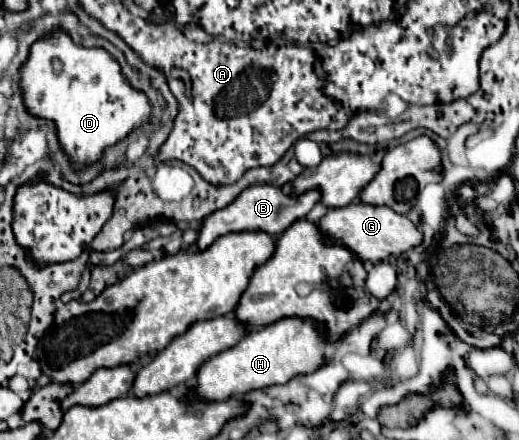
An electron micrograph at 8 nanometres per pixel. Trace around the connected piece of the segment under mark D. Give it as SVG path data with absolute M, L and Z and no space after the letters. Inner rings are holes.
M54 29L50 35L44 35L30 45L28 59L20 67L20 89L26 111L32 117L46 119L56 125L58 143L74 171L82 171L88 165L98 163L104 149L120 143L134 129L144 127L152 113L148 97L142 91L132 89L122 75L120 63L108 51L76 45L64 29ZM54 57L60 57L62 61L60 73L54 73L52 69Z

